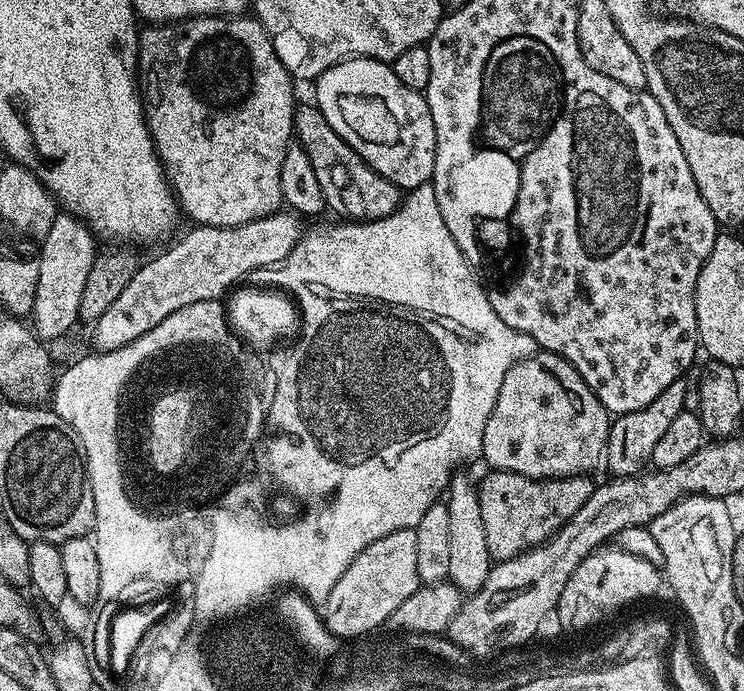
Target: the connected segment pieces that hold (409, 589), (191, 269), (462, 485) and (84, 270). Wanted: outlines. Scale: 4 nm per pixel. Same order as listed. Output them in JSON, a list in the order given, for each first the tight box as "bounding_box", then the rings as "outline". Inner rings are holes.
[{"bounding_box":[322,528,421,638],"outline":[[[403,528],[369,542],[358,555],[353,556],[350,566],[327,589],[328,601],[322,606],[325,627],[339,638],[364,638],[376,627],[387,625],[390,614],[421,588],[416,561],[416,529]]]},{"bounding_box":[92,210,302,352],"outline":[[[281,210],[233,228],[192,226],[165,252],[158,253],[153,260],[145,259],[134,278],[130,278],[126,290],[118,294],[118,299],[106,309],[102,318],[95,320],[93,328],[96,329],[92,332],[95,351],[109,352],[126,342],[134,342],[134,338],[142,338],[146,330],[154,330],[158,322],[170,318],[174,310],[203,300],[220,300],[229,289],[243,281],[240,280],[243,276],[251,277],[259,268],[275,268],[300,241],[302,227],[299,222],[291,211]]]},{"bounding_box":[446,475,493,593],"outline":[[[453,475],[446,489],[446,503],[450,512],[450,574],[448,580],[461,593],[477,592],[486,582],[493,566],[493,558],[486,546],[486,526],[482,526],[482,506],[477,481],[468,476]]]},{"bounding_box":[30,214,97,341],"outline":[[[71,214],[56,215],[54,226],[50,226],[50,234],[46,234],[40,244],[38,294],[34,294],[30,317],[31,327],[41,341],[56,340],[78,324],[82,289],[86,286],[86,277],[90,275],[97,253],[97,237],[84,221]]]}]

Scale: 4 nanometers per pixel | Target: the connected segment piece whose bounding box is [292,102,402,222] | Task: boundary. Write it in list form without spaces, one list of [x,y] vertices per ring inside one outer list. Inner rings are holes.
[[[315,103],[300,104],[292,115],[295,143],[306,150],[310,166],[318,177],[318,186],[322,186],[324,203],[337,212],[337,217],[348,222],[361,220],[381,220],[397,212],[402,203],[402,189],[397,184],[382,178],[352,149],[342,137],[326,122],[326,114]]]

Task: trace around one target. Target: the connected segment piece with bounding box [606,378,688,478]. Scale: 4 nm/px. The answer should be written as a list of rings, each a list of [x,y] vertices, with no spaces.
[[[681,378],[670,382],[670,386],[666,386],[666,390],[662,390],[662,394],[658,394],[658,398],[654,398],[654,402],[650,402],[650,406],[616,416],[611,421],[608,430],[606,465],[608,464],[609,470],[612,471],[609,473],[613,477],[639,476],[649,467],[654,454],[654,446],[666,435],[670,422],[674,422],[674,418],[678,418],[678,414],[686,411],[687,404],[684,404],[688,400],[686,381],[687,379]]]

